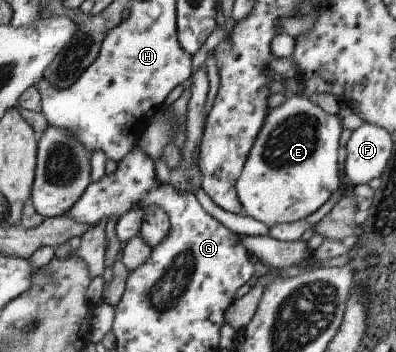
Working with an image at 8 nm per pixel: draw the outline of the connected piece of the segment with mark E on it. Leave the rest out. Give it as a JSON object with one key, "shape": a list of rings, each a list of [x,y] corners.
{"shape":[[[287,94],[286,100],[266,113],[243,169],[236,179],[234,190],[242,205],[242,213],[271,227],[301,221],[318,210],[328,197],[336,193],[342,177],[338,164],[339,136],[342,129],[336,114],[324,112],[302,95]]]}

